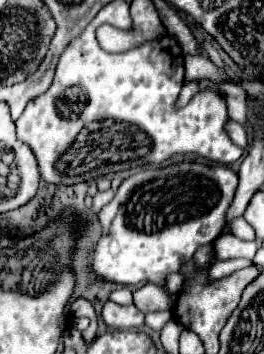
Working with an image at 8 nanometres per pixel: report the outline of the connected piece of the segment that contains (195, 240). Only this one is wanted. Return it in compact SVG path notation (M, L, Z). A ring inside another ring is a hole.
M201 162L145 168L125 178L115 198L99 212L103 236L93 258L95 276L127 286L153 282L175 300L175 294L165 286L165 276L179 272L199 246L217 240L227 224L225 216L237 182L237 174L231 168Z

